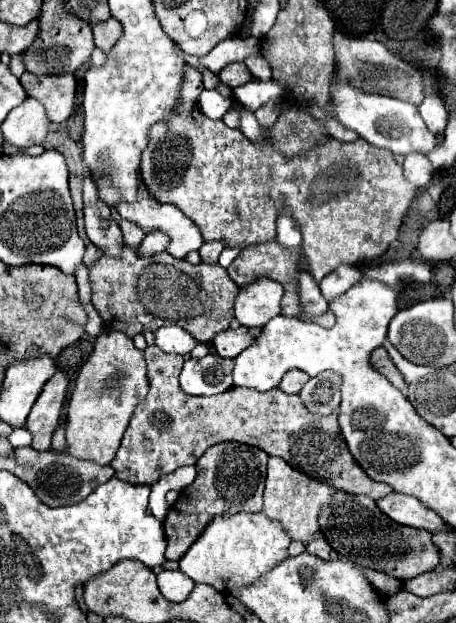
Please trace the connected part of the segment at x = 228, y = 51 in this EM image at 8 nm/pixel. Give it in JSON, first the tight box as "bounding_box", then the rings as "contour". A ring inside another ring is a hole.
{"bounding_box":[179,36,260,74],"contour":[[[232,36],[232,38],[226,38],[222,40],[220,44],[216,44],[212,48],[212,52],[208,52],[206,56],[202,58],[194,58],[192,55],[188,55],[179,49],[179,54],[190,64],[194,66],[206,66],[208,70],[212,70],[214,74],[218,74],[226,64],[230,62],[240,62],[244,60],[246,56],[250,54],[258,54],[260,52],[260,42],[256,38],[240,38],[240,36]]]}

